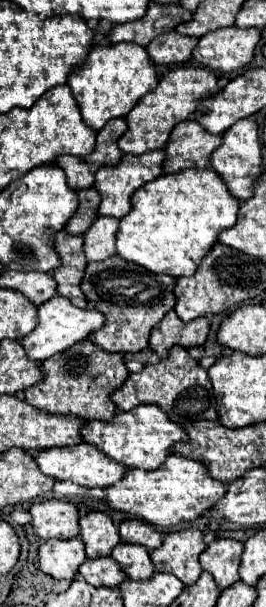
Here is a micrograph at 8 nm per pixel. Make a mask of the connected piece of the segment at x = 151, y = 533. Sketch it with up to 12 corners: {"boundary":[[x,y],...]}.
{"boundary":[[143,519],[121,523],[121,537],[149,551],[163,541],[157,527]]}

